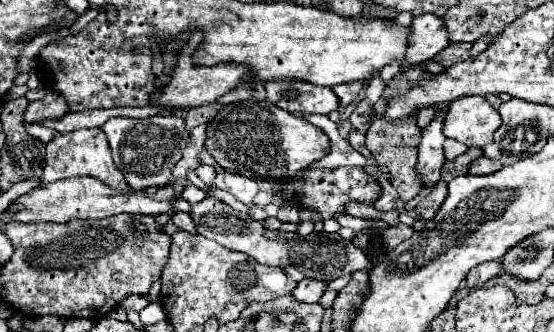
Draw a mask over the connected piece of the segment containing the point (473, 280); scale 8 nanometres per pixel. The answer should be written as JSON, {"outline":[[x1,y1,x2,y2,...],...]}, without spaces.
{"outline":[[500,259,496,261,488,261,484,265,476,265,474,269,470,269,470,273,466,275,466,287,468,289,474,289,474,287,480,287,484,285,486,281,490,281,492,277,498,277,502,273,502,267,500,267]]}

